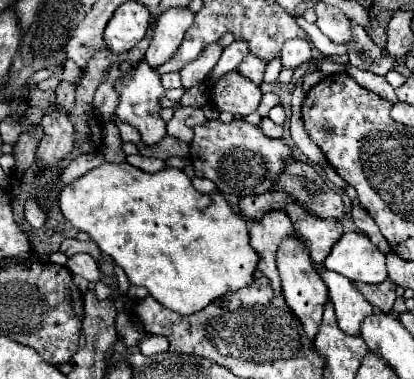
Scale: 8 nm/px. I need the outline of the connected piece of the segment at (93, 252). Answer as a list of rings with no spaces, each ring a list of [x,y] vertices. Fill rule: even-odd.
[[[64,240],[62,242],[62,246],[60,246],[60,250],[70,258],[72,254],[76,254],[76,252],[88,252],[98,264],[102,262],[102,252],[100,252],[100,248],[92,242],[92,240],[88,240],[88,242],[80,242],[80,240]]]

